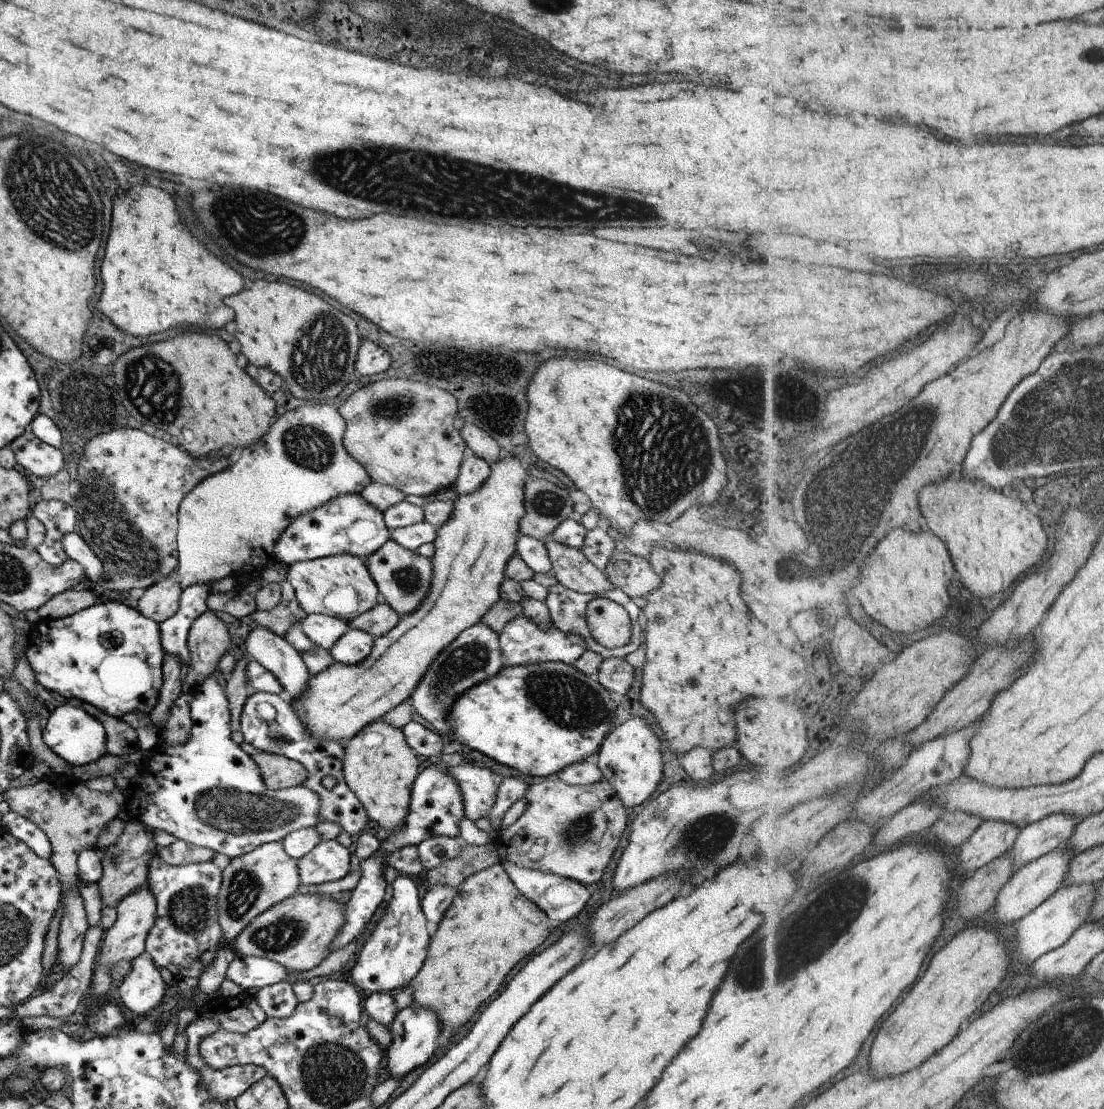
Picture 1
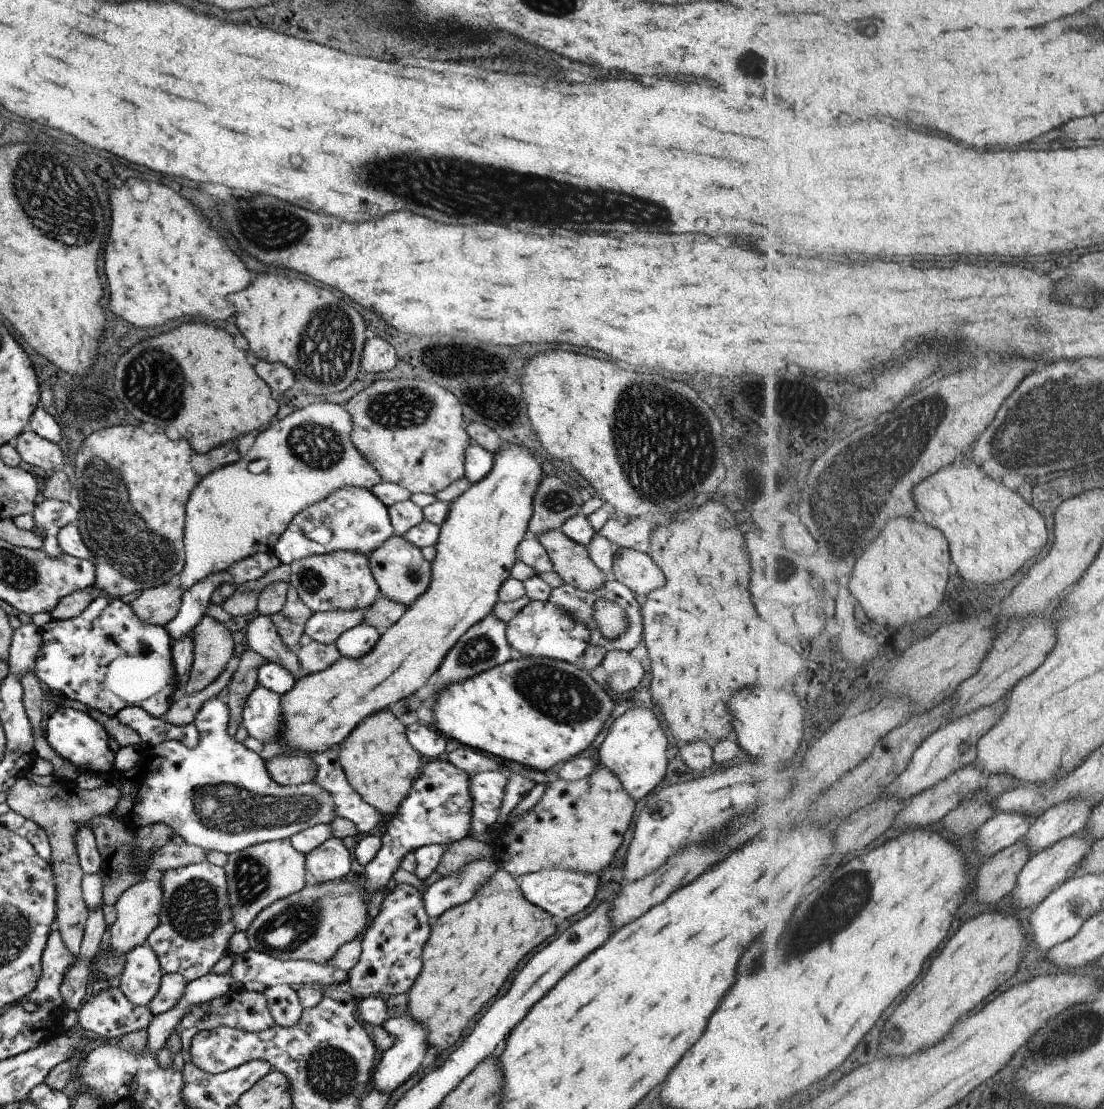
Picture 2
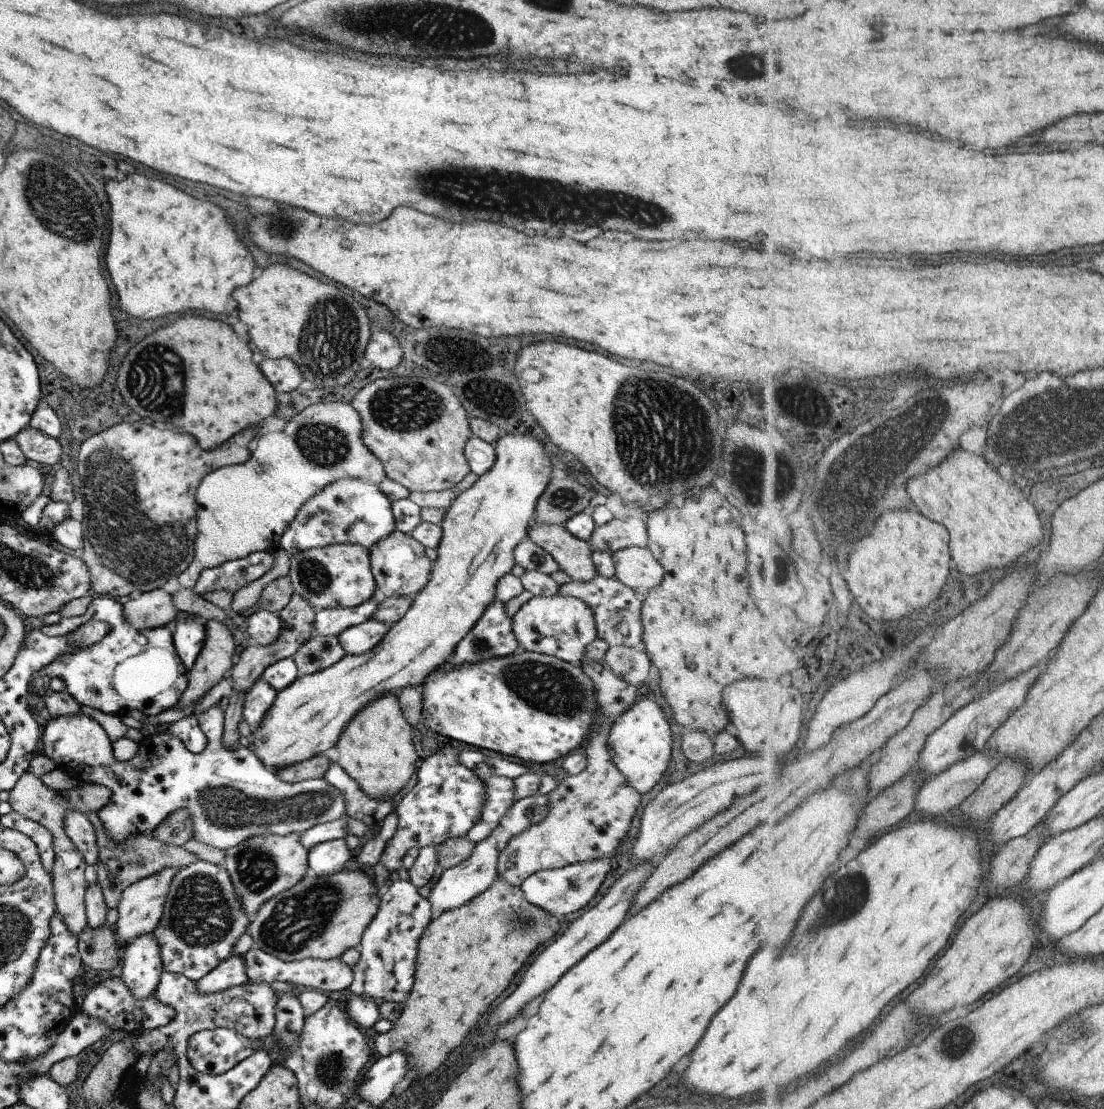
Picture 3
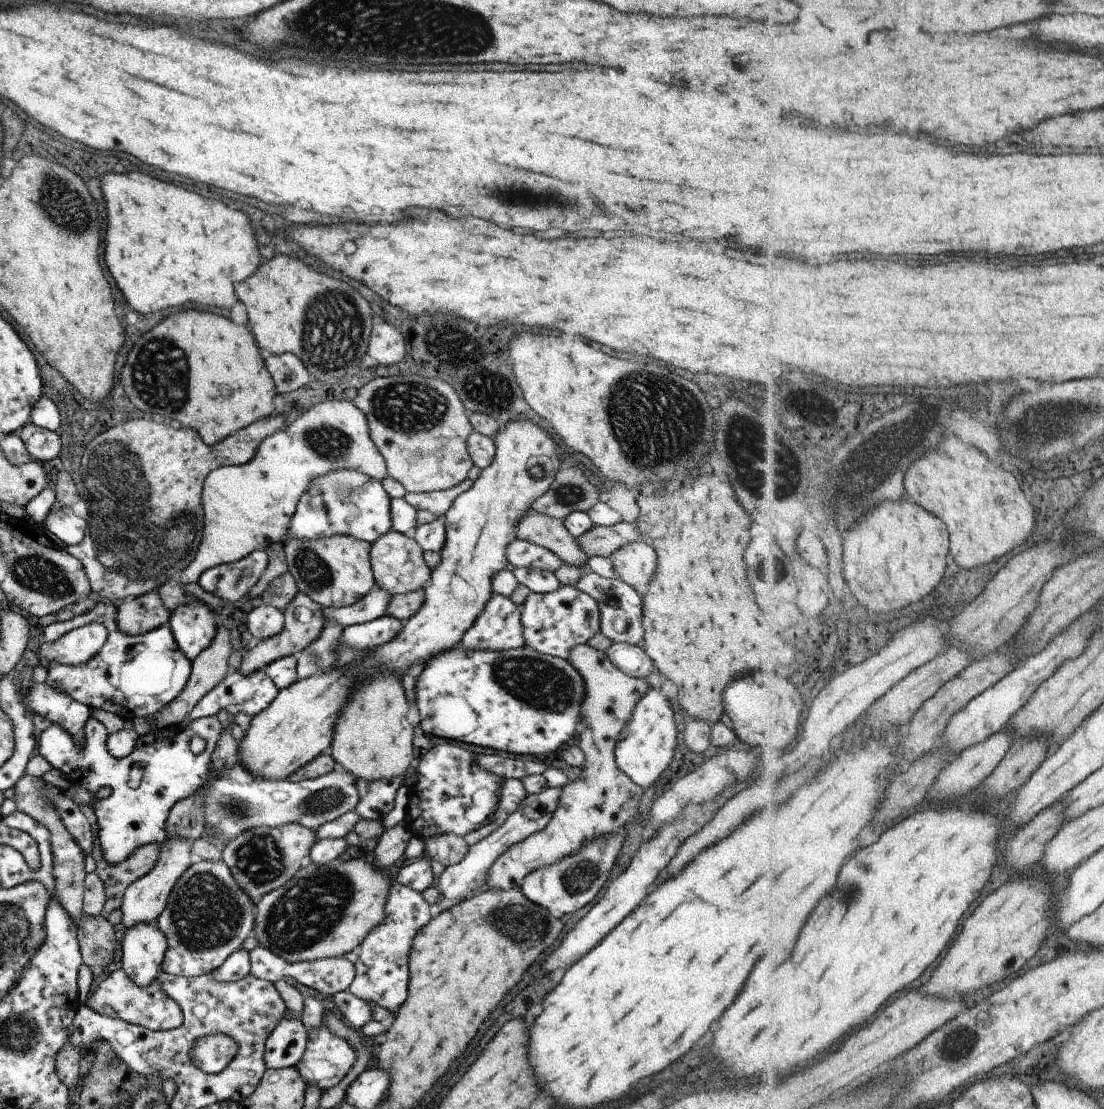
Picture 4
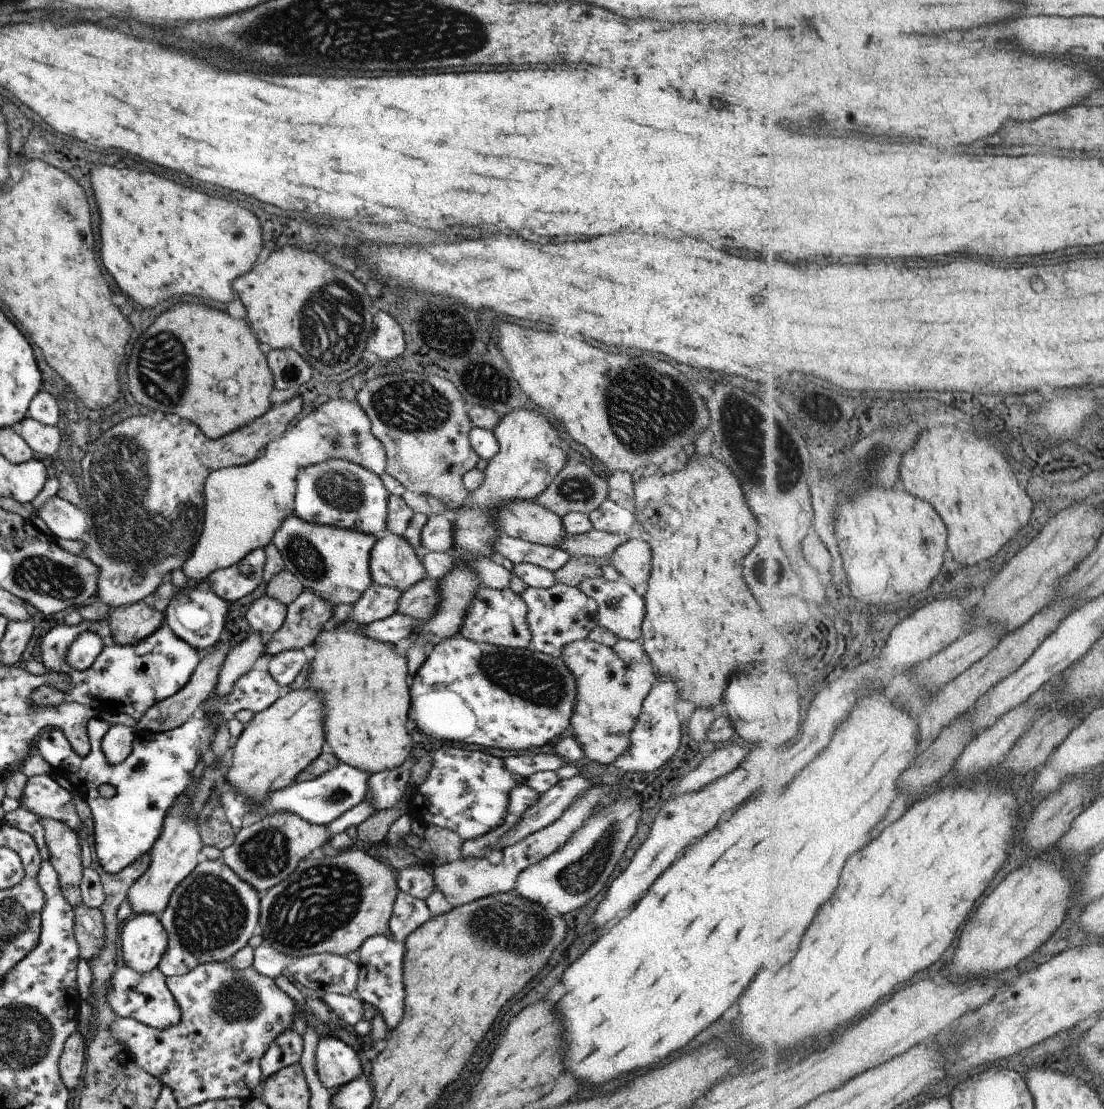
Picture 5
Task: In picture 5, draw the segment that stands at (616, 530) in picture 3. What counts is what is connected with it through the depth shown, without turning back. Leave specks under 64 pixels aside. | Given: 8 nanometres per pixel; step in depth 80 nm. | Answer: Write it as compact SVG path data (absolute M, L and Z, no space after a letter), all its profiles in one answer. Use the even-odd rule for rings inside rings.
M592 529L590 532L577 535L563 534L559 549L567 552L569 557L587 556L607 559L617 546L627 540L625 534L610 534Z

